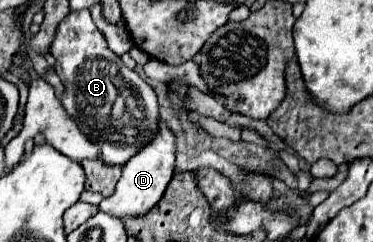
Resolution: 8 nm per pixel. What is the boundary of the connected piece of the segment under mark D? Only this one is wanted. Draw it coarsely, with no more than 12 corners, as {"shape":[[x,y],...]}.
{"shape":[[164,122],[98,204],[146,214],[172,180],[176,136]]}

